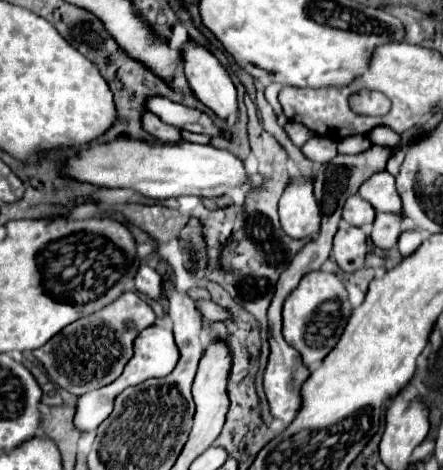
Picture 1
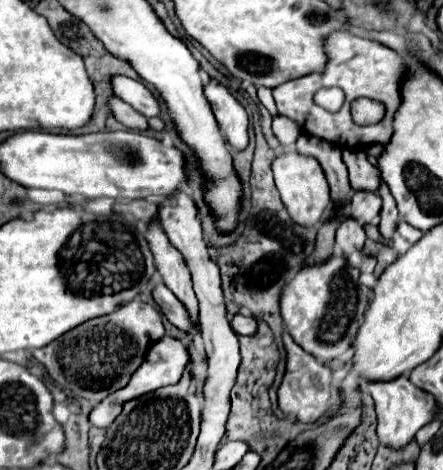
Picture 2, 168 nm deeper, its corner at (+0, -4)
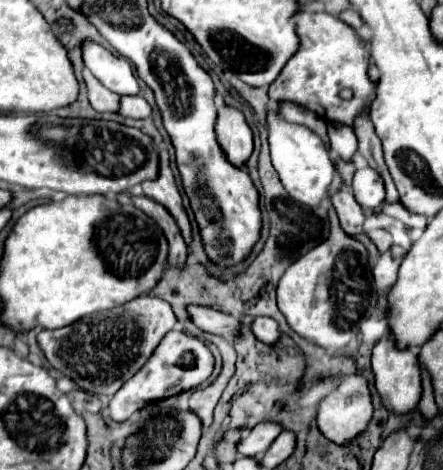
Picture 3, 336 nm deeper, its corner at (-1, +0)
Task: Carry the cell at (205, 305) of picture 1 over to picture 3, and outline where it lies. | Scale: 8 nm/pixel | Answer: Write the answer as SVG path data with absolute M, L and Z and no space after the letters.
M266 316L254 318L252 324L250 324L250 330L252 330L252 334L254 334L258 340L262 340L262 342L266 342L266 344L274 344L274 342L278 340L278 336L280 336L278 324L276 324L272 318L266 318Z

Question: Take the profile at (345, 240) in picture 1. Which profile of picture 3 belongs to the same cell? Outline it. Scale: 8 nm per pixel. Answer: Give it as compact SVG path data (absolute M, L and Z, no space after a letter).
M340 190L332 196L332 204L336 208L336 214L340 218L340 226L348 236L358 236L362 234L362 224L364 224L364 214L360 204L354 200L354 196L346 190Z

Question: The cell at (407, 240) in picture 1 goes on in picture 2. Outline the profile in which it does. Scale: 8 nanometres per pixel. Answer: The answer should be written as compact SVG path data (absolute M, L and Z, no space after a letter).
M399 222L399 226L397 226L397 232L405 238L405 240L409 240L411 244L415 244L421 236L423 236L423 232L421 230L417 230L417 228L411 228L411 226L407 226L405 222Z

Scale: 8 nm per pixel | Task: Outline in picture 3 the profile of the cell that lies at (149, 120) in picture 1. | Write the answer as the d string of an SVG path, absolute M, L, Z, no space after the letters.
M84 70L84 80L88 86L88 98L94 110L98 112L118 112L120 110L120 96L104 88L100 80L96 80L88 70Z

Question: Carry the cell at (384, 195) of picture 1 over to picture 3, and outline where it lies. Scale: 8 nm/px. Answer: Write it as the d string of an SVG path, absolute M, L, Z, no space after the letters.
M328 124L328 136L330 136L332 150L344 162L354 162L354 158L358 154L358 138L352 132L352 128L348 128L344 124Z

